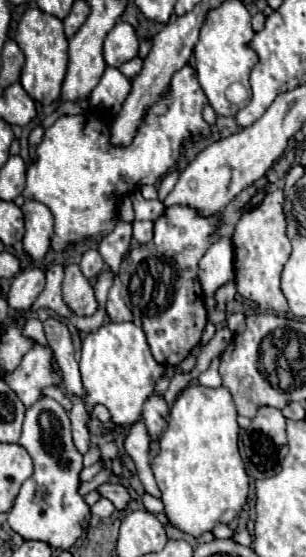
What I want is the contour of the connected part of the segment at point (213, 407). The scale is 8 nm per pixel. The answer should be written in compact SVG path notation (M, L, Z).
M191 385L177 397L175 405L171 407L167 429L159 437L159 451L151 459L151 471L161 491L161 501L165 505L167 521L181 533L187 533L197 539L203 533L211 531L215 523L229 525L247 503L249 477L237 449L237 433L239 433L239 425L237 425L235 403L229 391L225 391L225 387L211 389L203 385Z

